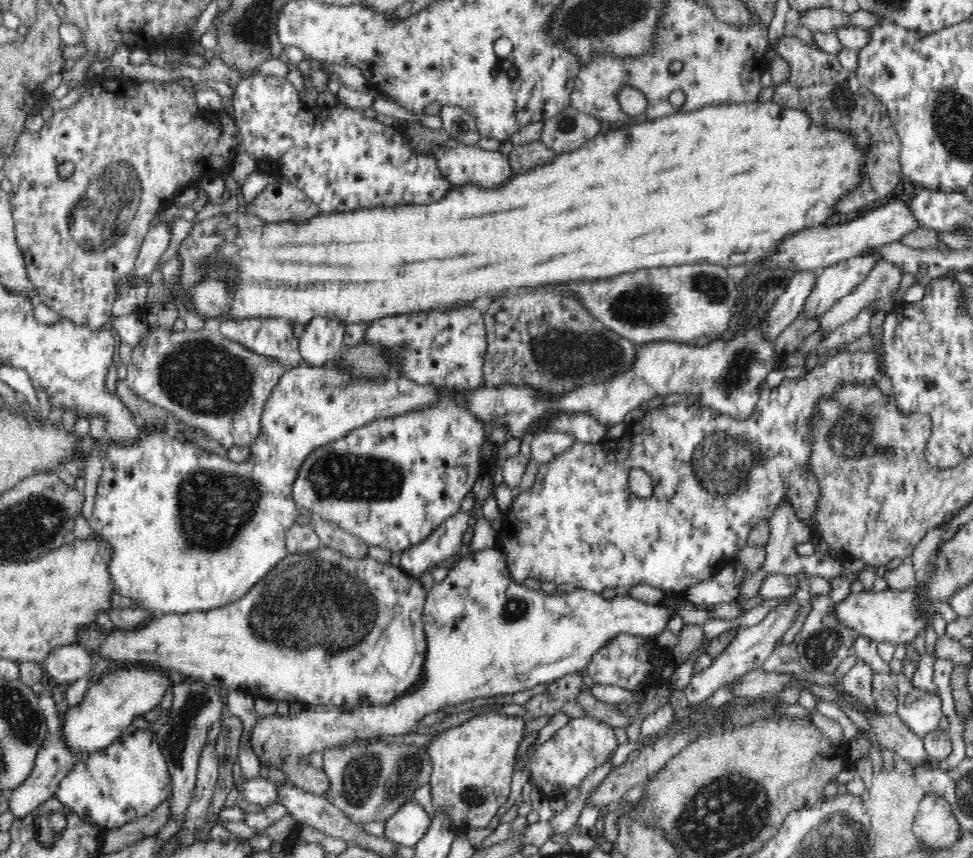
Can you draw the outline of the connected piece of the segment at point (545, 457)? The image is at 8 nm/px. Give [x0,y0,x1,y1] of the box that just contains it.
[530,431,574,466]

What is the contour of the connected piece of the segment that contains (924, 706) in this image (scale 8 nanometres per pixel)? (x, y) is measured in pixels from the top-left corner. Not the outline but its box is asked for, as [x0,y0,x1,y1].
[896,672,942,736]

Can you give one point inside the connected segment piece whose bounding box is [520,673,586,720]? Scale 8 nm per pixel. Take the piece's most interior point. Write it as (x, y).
(562, 695)

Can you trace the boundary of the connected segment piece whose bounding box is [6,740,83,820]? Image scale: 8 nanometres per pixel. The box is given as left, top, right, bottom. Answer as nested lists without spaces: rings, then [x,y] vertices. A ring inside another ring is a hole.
[[[45,740],[37,754],[34,771],[32,771],[30,777],[24,780],[21,786],[6,792],[9,812],[14,815],[16,820],[24,820],[24,817],[34,812],[37,806],[44,804],[45,801],[53,797],[62,778],[65,778],[73,770],[73,767],[83,760],[76,753],[71,754],[71,751],[67,750],[68,748],[68,745],[62,743],[62,741],[54,742],[52,745],[48,740]]]

